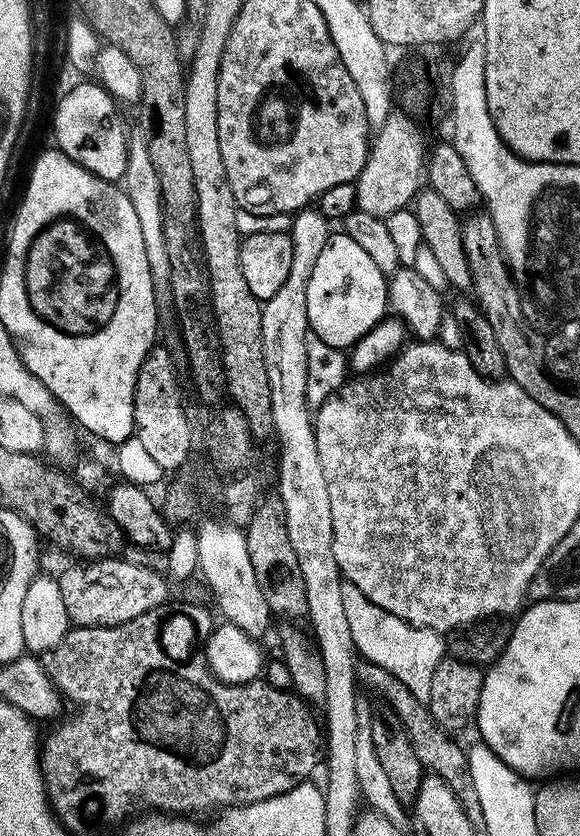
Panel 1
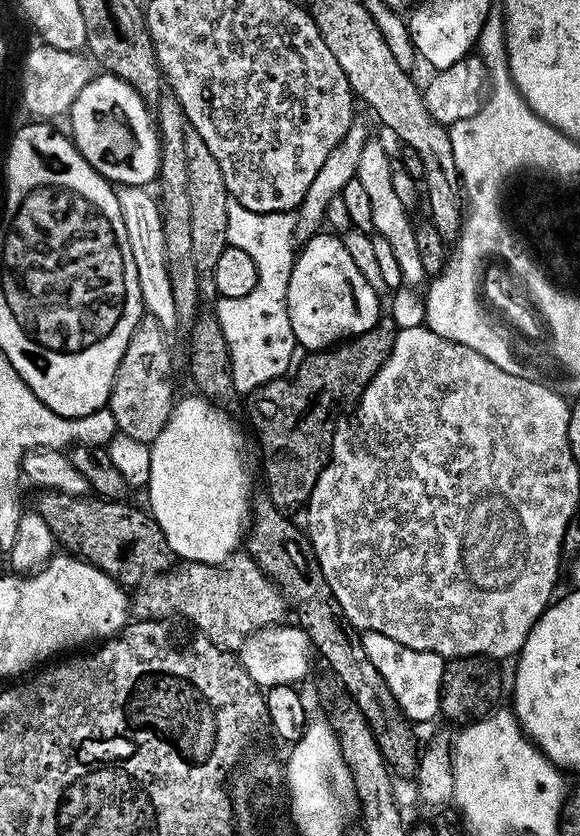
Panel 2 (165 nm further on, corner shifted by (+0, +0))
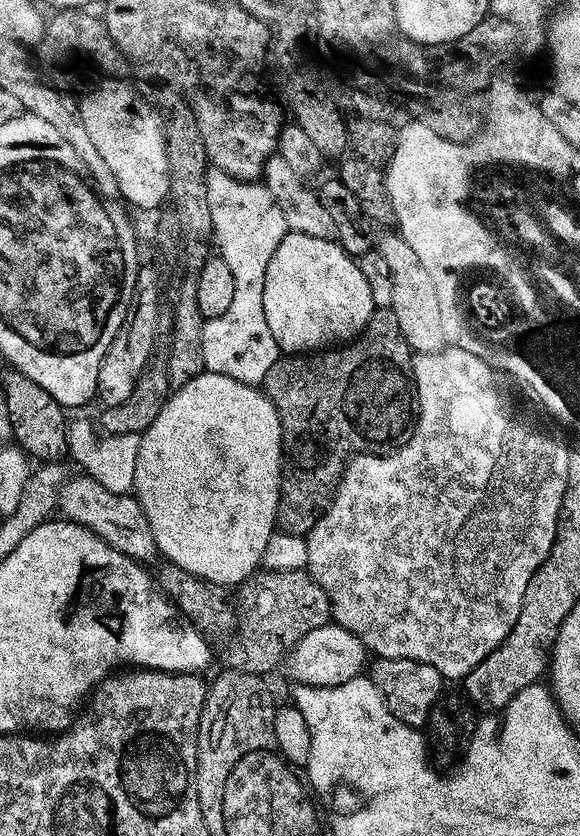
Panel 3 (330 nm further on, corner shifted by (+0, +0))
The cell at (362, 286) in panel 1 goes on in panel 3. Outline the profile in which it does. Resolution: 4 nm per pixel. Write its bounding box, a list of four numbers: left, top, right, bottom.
[262,231,374,354]

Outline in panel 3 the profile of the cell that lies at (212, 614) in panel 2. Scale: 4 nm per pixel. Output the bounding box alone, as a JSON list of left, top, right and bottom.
[224,570,332,674]

